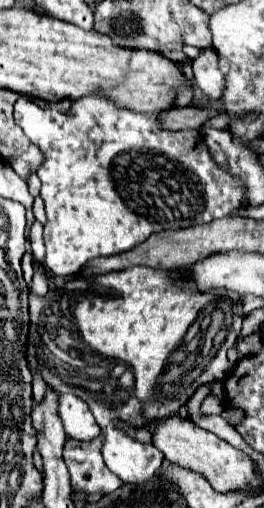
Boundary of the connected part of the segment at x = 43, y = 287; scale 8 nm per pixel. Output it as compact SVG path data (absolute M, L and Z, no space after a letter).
M32 257L32 261L34 261L34 281L32 281L30 289L32 289L32 293L36 293L36 295L44 295L44 291L48 291L46 271L44 271L42 263L36 261L36 257Z

